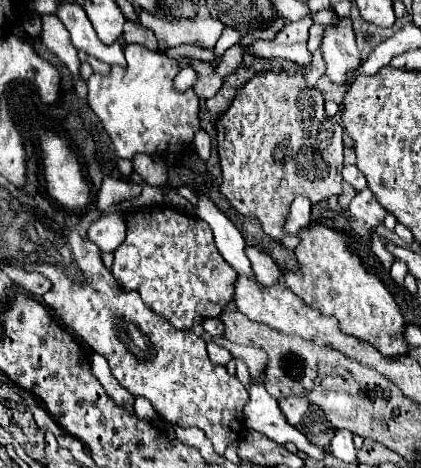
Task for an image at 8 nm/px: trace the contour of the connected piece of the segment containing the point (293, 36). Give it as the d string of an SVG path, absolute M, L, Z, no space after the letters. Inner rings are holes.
M305 17L301 21L289 23L277 37L273 43L305 43L309 37L309 27L313 25L311 17Z

